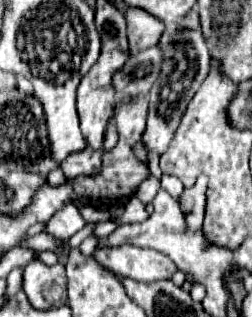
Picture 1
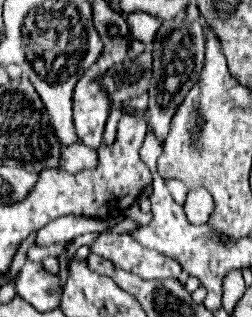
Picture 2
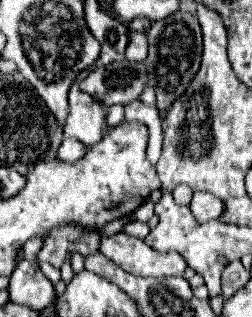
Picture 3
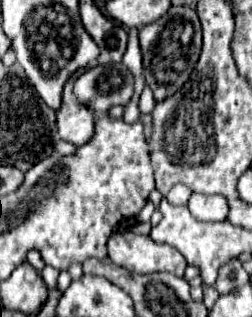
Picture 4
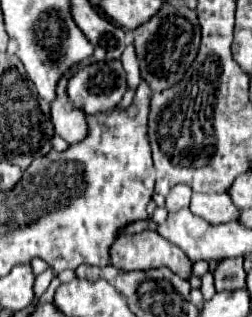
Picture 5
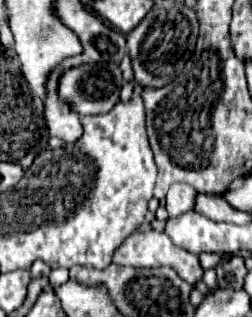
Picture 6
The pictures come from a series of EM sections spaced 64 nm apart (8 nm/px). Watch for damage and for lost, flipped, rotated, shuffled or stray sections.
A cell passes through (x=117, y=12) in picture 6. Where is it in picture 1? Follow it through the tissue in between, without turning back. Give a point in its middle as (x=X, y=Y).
(x=168, y=7)

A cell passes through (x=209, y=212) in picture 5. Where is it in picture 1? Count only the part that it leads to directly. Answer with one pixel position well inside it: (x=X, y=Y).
(x=192, y=202)

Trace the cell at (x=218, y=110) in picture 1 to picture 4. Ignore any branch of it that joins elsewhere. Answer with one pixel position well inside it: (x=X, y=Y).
(x=206, y=137)

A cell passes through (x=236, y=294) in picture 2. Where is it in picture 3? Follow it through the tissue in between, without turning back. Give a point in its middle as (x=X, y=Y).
(x=235, y=278)

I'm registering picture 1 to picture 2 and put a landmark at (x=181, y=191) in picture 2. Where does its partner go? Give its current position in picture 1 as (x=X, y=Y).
(x=182, y=191)

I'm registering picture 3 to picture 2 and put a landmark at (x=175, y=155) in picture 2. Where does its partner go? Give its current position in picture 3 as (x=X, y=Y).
(x=179, y=155)

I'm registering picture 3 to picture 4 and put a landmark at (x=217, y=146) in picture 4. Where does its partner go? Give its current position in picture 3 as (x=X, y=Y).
(x=219, y=143)

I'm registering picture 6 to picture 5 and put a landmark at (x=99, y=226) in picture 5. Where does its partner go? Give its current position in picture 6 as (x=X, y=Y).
(x=98, y=226)

